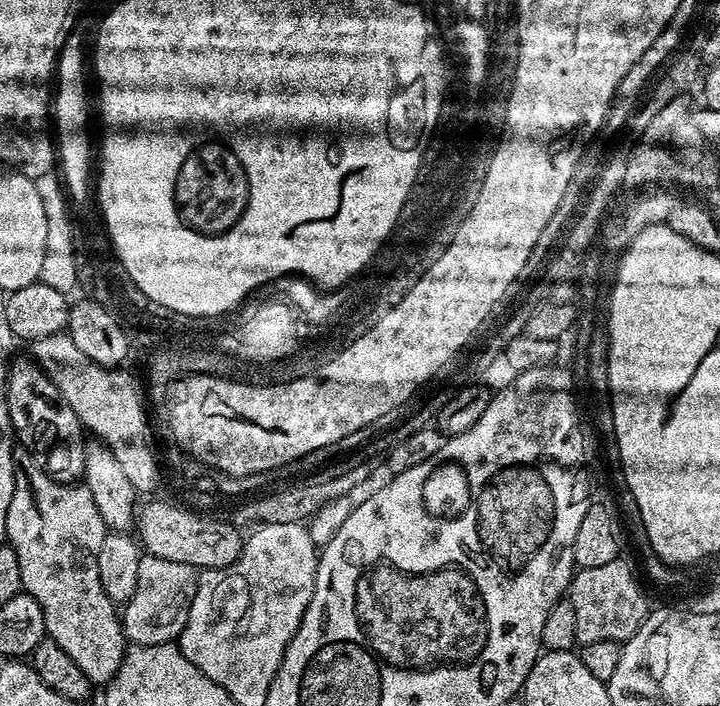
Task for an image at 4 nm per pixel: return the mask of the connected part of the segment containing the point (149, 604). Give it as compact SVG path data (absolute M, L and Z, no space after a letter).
M147 554L138 562L138 590L122 608L124 635L133 645L158 646L173 643L182 634L196 593L197 569L182 562L166 562Z

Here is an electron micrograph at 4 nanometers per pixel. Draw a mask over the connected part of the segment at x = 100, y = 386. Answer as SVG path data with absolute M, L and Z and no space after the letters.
M67 331L50 334L50 338L31 341L30 348L32 348L30 356L36 366L49 376L50 382L73 408L83 427L89 433L92 431L96 435L93 437L99 443L106 445L114 454L114 458L118 458L118 462L122 462L122 471L126 473L126 478L130 478L130 486L134 486L140 494L154 491L156 483L160 480L162 468L160 464L156 465L156 456L152 453L152 432L148 429L148 416L140 405L140 392L136 389L135 378L130 373L124 372L123 367L104 368L86 358L86 355L75 346Z

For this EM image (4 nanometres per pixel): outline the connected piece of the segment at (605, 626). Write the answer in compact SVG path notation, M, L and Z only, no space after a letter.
M621 558L614 562L605 562L602 566L590 566L581 568L572 577L572 583L568 585L566 599L574 606L574 615L578 622L577 645L583 646L590 642L610 642L611 640L625 641L631 638L642 626L644 617L650 611L650 604L644 601L644 592L636 581L637 569L632 569L632 564L627 558Z

